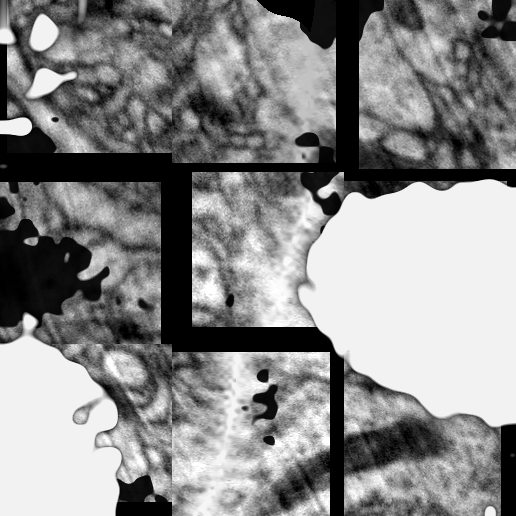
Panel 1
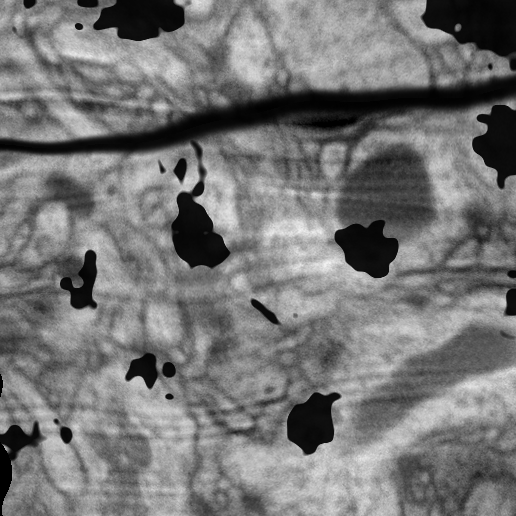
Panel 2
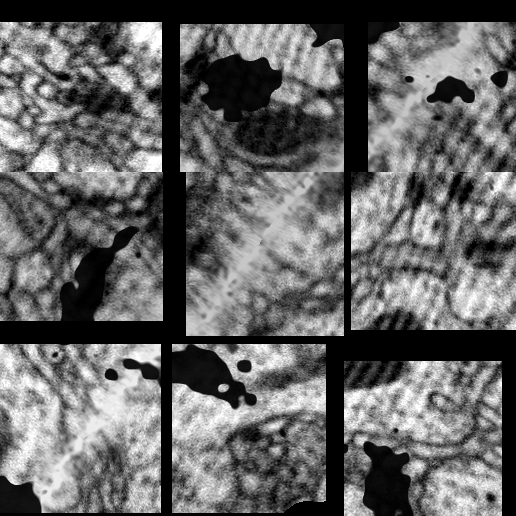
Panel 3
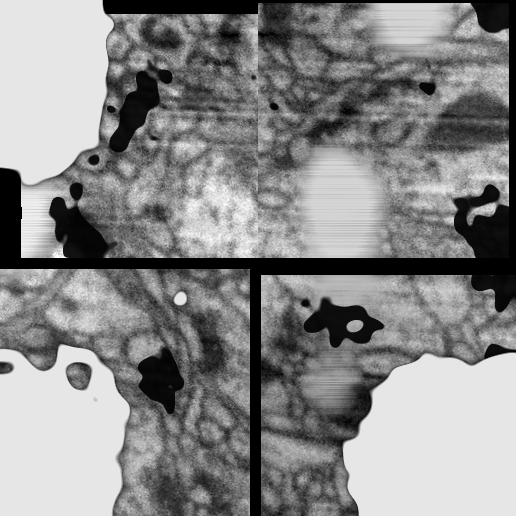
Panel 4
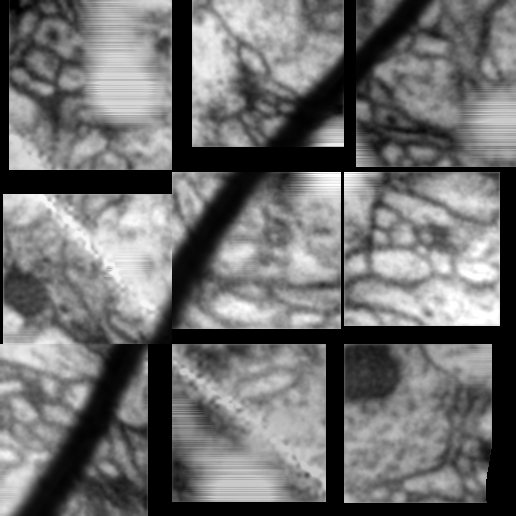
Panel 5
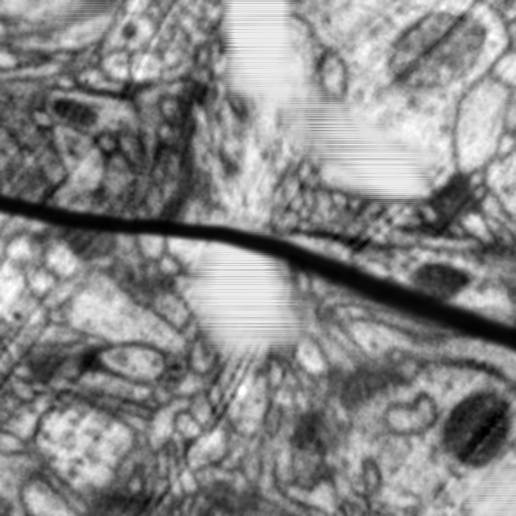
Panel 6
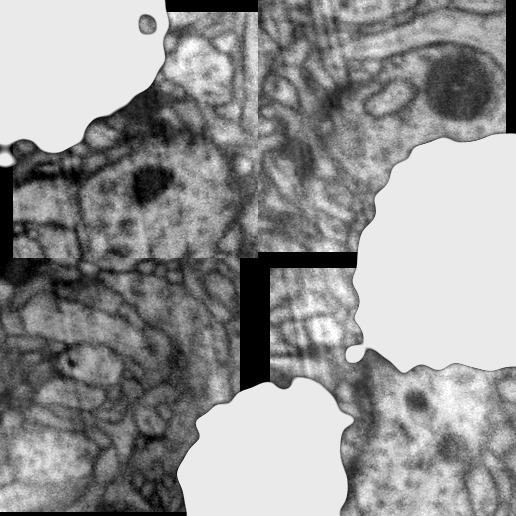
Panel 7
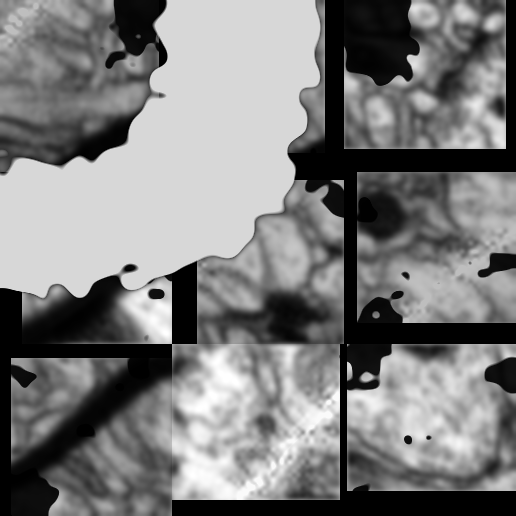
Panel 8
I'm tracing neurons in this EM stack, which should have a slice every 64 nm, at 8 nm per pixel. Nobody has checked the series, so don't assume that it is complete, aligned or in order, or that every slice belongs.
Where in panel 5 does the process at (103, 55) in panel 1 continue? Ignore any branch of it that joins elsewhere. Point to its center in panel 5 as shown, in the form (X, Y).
(43, 63)

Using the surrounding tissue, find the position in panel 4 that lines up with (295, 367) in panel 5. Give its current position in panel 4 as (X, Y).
(419, 109)

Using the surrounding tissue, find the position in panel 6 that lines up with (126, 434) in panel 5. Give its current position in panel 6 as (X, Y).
(236, 435)

